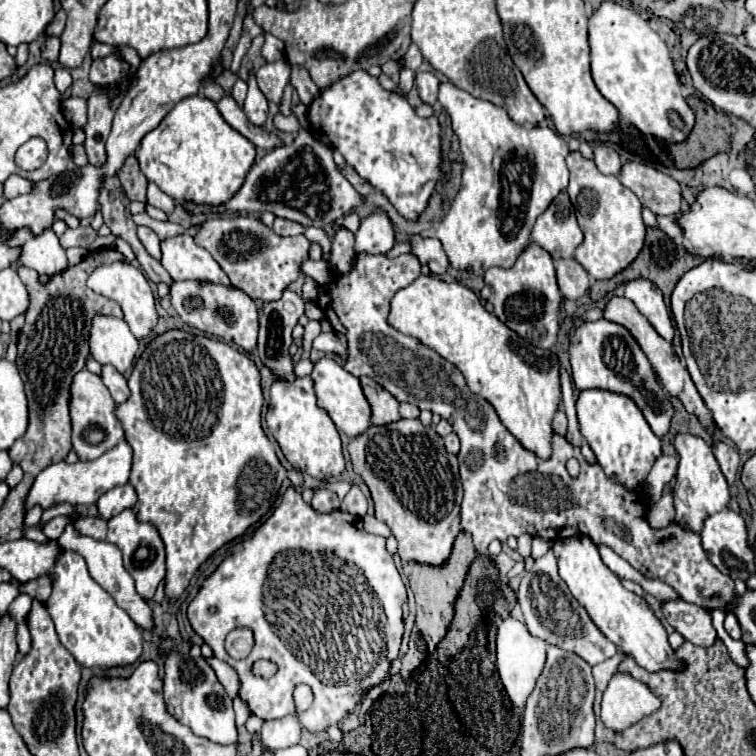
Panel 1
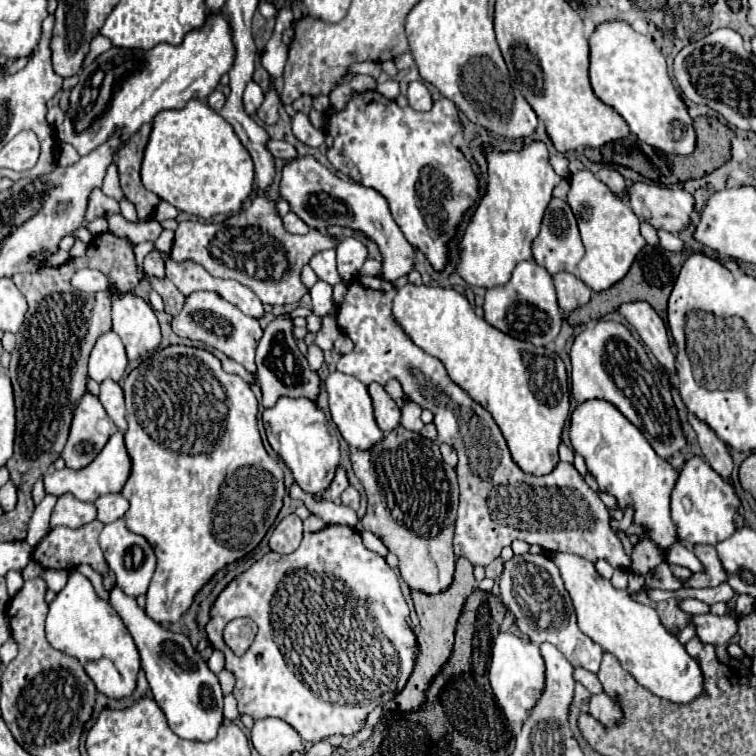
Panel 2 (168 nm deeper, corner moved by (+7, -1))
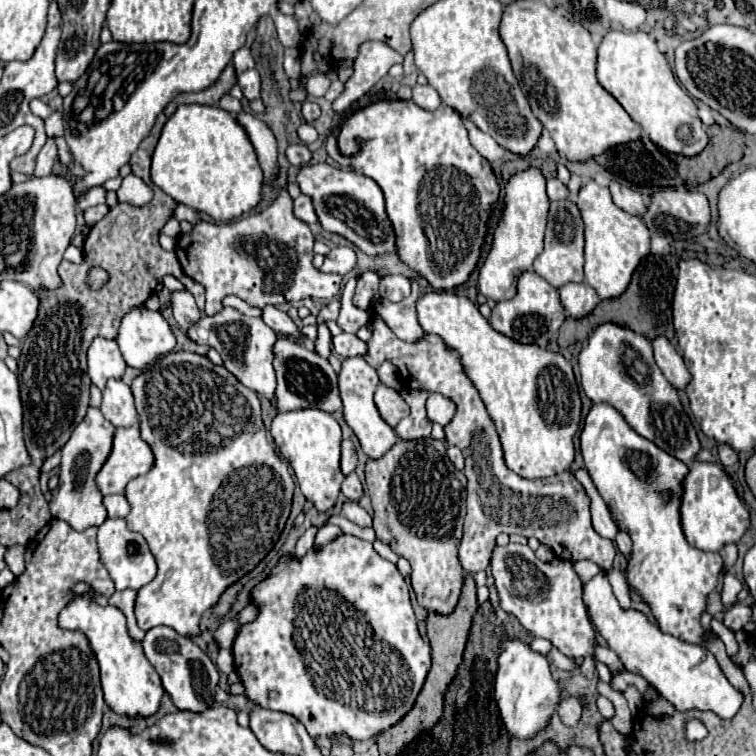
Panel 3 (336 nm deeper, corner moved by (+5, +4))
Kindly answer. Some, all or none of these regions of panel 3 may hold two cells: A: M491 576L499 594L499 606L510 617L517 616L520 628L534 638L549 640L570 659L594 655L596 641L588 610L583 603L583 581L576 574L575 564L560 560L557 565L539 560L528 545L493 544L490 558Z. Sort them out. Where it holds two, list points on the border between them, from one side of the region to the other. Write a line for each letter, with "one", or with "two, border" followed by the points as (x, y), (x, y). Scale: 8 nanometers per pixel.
A: one

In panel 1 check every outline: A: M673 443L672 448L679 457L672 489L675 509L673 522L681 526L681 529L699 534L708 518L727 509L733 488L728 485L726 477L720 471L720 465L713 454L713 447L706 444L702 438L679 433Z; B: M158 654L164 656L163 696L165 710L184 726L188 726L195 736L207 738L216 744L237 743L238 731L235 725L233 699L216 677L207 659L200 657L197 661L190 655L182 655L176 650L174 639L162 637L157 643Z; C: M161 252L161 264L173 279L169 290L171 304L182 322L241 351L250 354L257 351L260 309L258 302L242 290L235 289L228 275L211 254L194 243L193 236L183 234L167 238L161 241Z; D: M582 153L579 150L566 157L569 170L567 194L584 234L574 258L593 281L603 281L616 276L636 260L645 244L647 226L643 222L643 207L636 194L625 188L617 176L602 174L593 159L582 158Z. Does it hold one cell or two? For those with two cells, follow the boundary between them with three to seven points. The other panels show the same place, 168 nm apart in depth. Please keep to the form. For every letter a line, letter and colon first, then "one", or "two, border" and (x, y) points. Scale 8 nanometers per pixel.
A: one
B: one
C: two, border (173, 281), (208, 281), (234, 289)
D: one

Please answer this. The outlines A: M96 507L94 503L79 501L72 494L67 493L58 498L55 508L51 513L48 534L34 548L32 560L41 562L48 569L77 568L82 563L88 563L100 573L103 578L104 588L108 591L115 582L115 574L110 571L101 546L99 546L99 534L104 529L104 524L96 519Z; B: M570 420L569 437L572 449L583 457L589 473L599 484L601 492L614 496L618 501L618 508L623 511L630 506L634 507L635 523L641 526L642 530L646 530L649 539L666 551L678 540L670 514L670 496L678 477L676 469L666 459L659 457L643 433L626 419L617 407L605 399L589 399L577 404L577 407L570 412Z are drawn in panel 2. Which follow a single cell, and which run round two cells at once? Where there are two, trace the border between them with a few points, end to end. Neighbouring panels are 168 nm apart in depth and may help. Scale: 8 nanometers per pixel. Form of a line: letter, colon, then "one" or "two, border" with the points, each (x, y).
A: two, border (95, 518), (76, 528), (61, 525), (49, 529)
B: one

